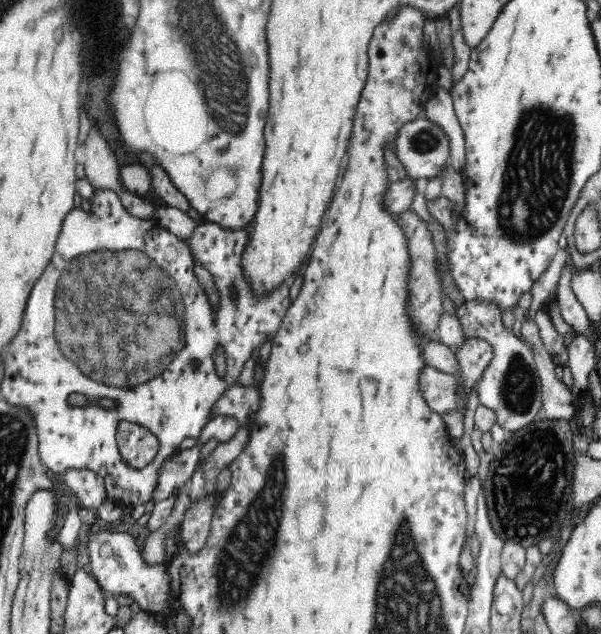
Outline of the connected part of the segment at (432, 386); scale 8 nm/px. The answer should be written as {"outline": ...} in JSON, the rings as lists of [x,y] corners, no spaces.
{"outline":[[[425,366],[419,375],[419,384],[428,406],[437,413],[450,414],[461,409],[461,397],[458,397],[457,380],[449,373],[443,373],[436,367]]]}

